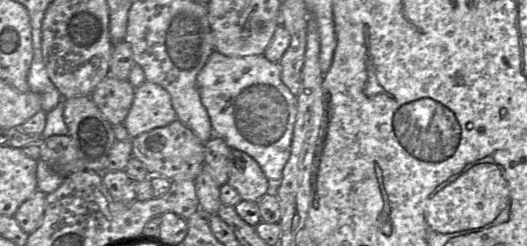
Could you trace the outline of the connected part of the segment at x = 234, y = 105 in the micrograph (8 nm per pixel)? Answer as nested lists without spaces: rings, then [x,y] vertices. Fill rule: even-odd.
[[[213,51],[203,68],[198,73],[196,85],[200,93],[201,102],[209,115],[214,135],[222,138],[230,148],[240,150],[251,156],[262,169],[264,175],[268,179],[268,182],[270,182],[270,188],[271,185],[277,184],[282,178],[283,169],[291,153],[293,130],[297,115],[297,96],[294,96],[281,80],[281,70],[278,63],[273,63],[267,60],[263,54],[249,56],[226,56],[218,51]]]

